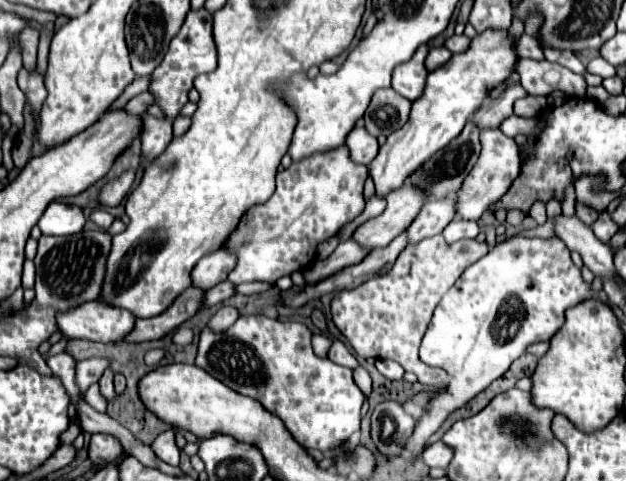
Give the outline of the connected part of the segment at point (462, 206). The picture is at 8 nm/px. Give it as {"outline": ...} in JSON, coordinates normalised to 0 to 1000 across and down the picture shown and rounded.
{"outline":[[[772,268],[768,272],[768,322],[762,343],[746,364],[743,380],[730,397],[730,451],[762,459],[791,418],[797,418],[813,389],[819,385],[823,368],[832,356],[832,310],[823,289],[813,289],[797,268]]]}

